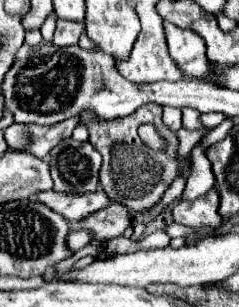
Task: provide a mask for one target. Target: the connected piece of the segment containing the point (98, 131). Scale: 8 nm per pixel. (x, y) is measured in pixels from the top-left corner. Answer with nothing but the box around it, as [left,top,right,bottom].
[79,104,179,212]

